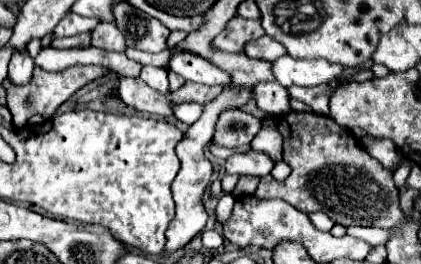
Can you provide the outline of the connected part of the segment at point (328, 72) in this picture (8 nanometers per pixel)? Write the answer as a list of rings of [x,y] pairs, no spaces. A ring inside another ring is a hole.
[[[282,55],[280,59],[276,59],[272,63],[274,79],[286,89],[292,85],[314,87],[314,85],[330,83],[332,79],[340,79],[342,71],[344,69],[340,65],[332,65],[324,59],[298,61],[298,59],[292,59],[288,55]]]

